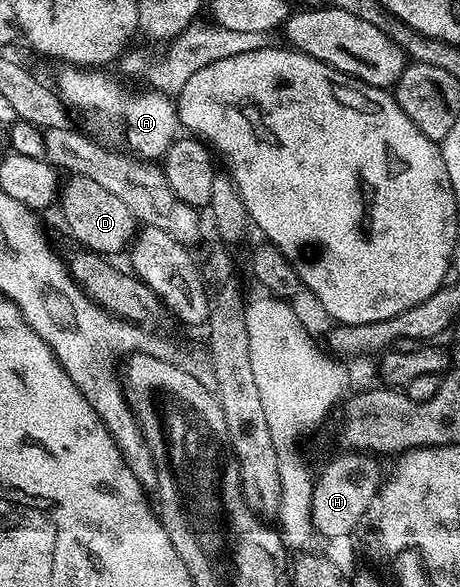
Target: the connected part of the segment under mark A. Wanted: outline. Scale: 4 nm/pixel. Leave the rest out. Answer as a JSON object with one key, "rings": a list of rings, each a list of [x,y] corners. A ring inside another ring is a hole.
{"rings":[[[64,63],[59,68],[56,73],[56,85],[54,84],[55,92],[73,114],[81,113],[88,120],[89,127],[93,129],[91,132],[101,142],[109,141],[104,143],[116,147],[119,141],[124,141],[125,147],[129,149],[127,152],[137,158],[163,158],[181,128],[180,116],[176,114],[176,102],[171,96],[162,92],[145,91],[146,93],[135,97],[123,85],[125,82],[119,76],[107,77],[105,70],[100,67],[81,67]]]}

